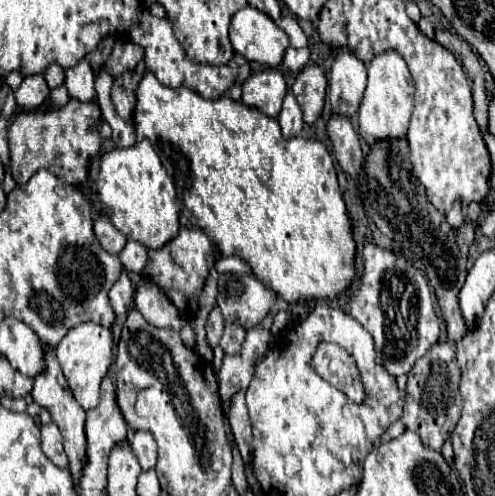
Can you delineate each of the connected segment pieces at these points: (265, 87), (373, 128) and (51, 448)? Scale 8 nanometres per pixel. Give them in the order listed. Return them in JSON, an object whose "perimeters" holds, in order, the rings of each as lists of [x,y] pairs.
{"perimeters":[[[[263,70],[249,76],[243,82],[243,104],[261,110],[263,114],[277,118],[283,98],[287,94],[285,78],[275,70]]],[[[385,50],[377,54],[369,66],[369,82],[359,106],[359,132],[367,140],[367,144],[373,144],[381,138],[401,138],[407,134],[409,118],[413,112],[413,78],[407,70],[407,64],[395,50]]],[[[55,422],[41,426],[41,446],[43,446],[43,454],[59,468],[67,468],[69,460],[67,454],[61,446],[61,434]]]]}

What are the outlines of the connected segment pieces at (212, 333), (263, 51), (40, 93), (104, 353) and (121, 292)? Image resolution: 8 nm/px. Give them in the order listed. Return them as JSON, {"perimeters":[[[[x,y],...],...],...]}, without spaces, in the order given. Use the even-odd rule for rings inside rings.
{"perimeters":[[[[215,306],[205,322],[205,332],[207,332],[207,344],[215,348],[223,336],[223,316],[219,312],[219,306]]],[[[249,4],[233,14],[229,38],[237,54],[271,68],[279,66],[289,46],[287,34],[267,14]]],[[[41,74],[25,76],[21,86],[15,90],[15,98],[21,110],[37,110],[49,96],[49,86]]],[[[93,322],[79,324],[71,328],[65,338],[55,348],[57,360],[61,364],[61,370],[69,382],[69,388],[75,396],[75,400],[81,404],[83,410],[91,410],[97,406],[99,400],[99,384],[105,378],[111,360],[113,360],[113,336],[109,328],[103,328]]],[[[125,270],[121,274],[121,278],[115,282],[115,286],[111,288],[109,298],[111,298],[111,306],[117,316],[125,316],[129,312],[129,308],[133,304],[133,286],[131,286],[131,280],[127,278]]]]}

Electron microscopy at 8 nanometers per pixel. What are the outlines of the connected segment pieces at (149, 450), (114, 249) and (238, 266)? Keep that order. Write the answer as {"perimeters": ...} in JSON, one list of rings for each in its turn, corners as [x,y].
{"perimeters":[[[[137,430],[133,434],[133,440],[131,440],[131,448],[133,448],[133,454],[137,456],[139,464],[143,470],[149,470],[155,466],[155,460],[157,460],[157,446],[155,446],[155,438],[151,432],[147,430]]],[[[99,216],[99,218],[95,220],[93,232],[95,232],[99,244],[101,244],[107,252],[111,252],[111,254],[119,254],[119,252],[123,250],[125,242],[127,242],[125,234],[119,232],[107,216]]],[[[221,256],[217,260],[217,272],[237,272],[237,274],[253,274],[251,266],[247,266],[247,262],[243,262],[243,258],[239,256]]]]}

